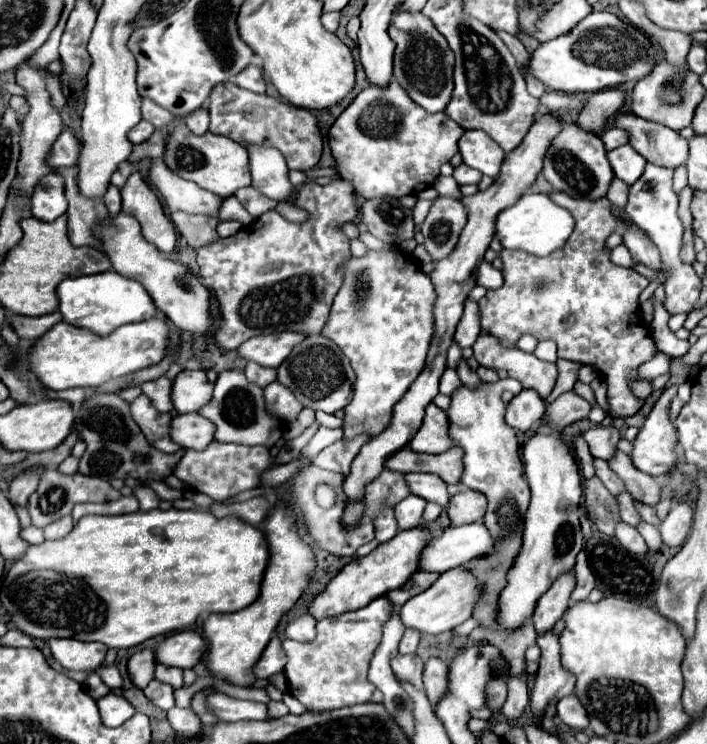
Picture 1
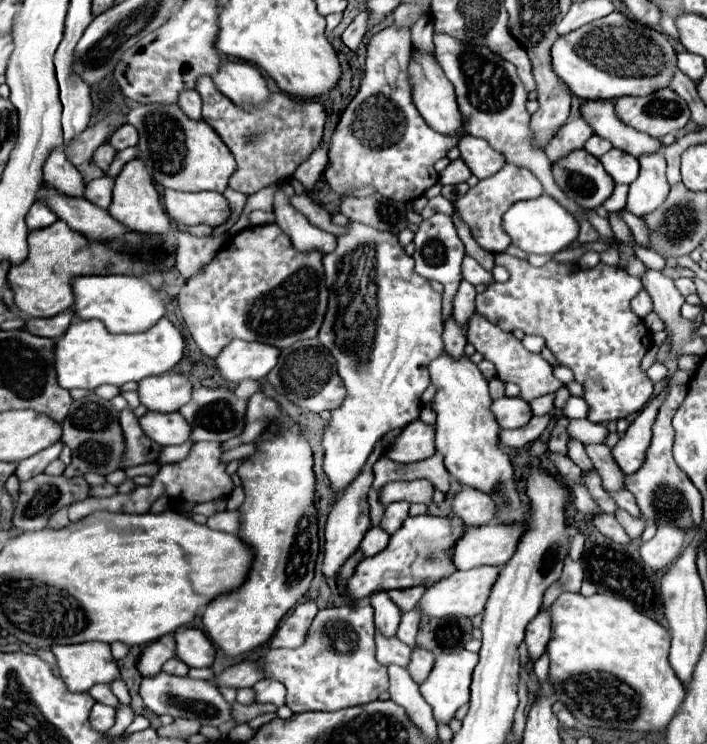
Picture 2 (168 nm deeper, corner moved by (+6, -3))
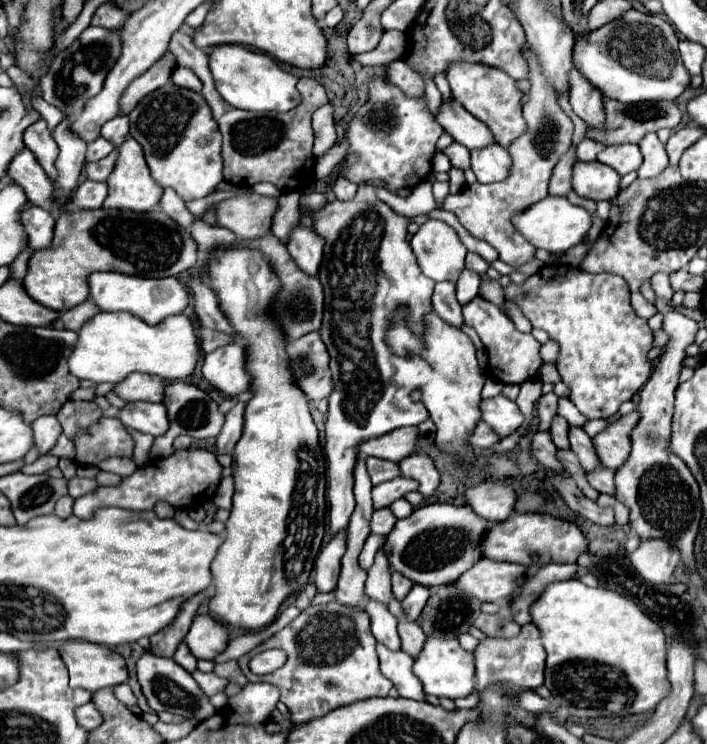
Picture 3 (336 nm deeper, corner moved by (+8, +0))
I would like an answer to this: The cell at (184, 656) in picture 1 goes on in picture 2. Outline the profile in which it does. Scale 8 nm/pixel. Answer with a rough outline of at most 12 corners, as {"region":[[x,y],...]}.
{"region":[[202,630],[174,634],[176,658],[190,668],[206,668],[216,650]]}

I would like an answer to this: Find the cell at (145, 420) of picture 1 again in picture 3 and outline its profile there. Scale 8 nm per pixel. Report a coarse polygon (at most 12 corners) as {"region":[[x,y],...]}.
{"region":[[120,419],[74,437],[78,465],[132,457],[134,441]]}

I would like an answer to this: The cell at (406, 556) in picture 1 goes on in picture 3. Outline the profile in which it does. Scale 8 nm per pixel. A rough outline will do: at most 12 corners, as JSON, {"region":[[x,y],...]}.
{"region":[[432,503],[386,537],[392,571],[424,587],[482,559],[490,521]]}

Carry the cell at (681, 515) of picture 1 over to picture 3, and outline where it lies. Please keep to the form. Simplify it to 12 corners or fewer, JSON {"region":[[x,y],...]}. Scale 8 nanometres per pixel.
{"region":[[664,539],[642,541],[630,563],[644,581],[668,585],[680,553]]}

